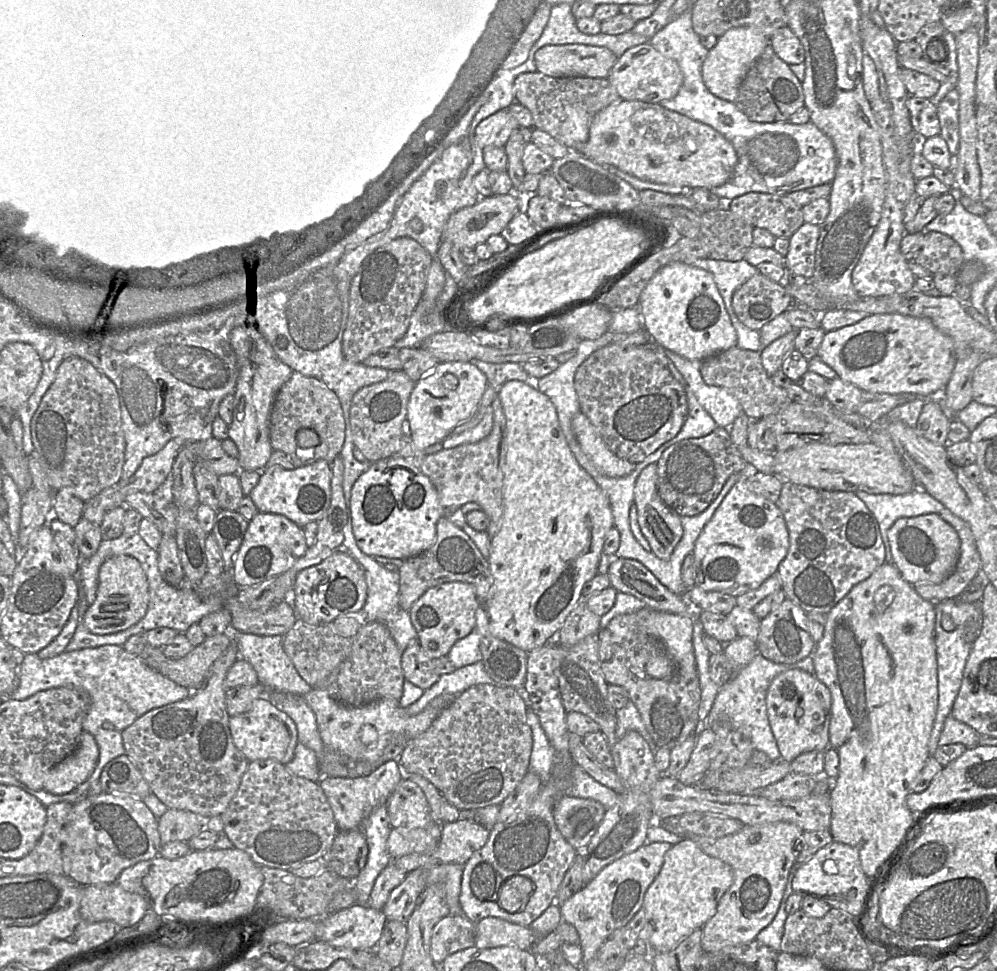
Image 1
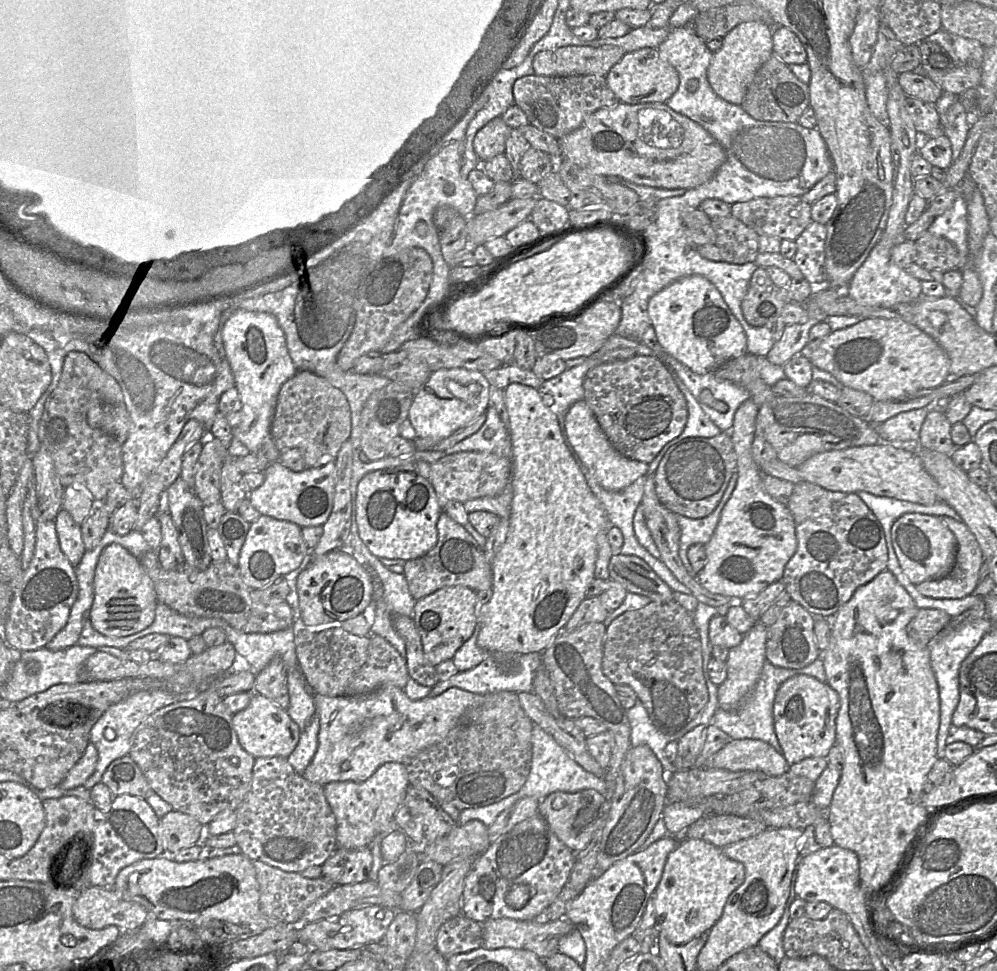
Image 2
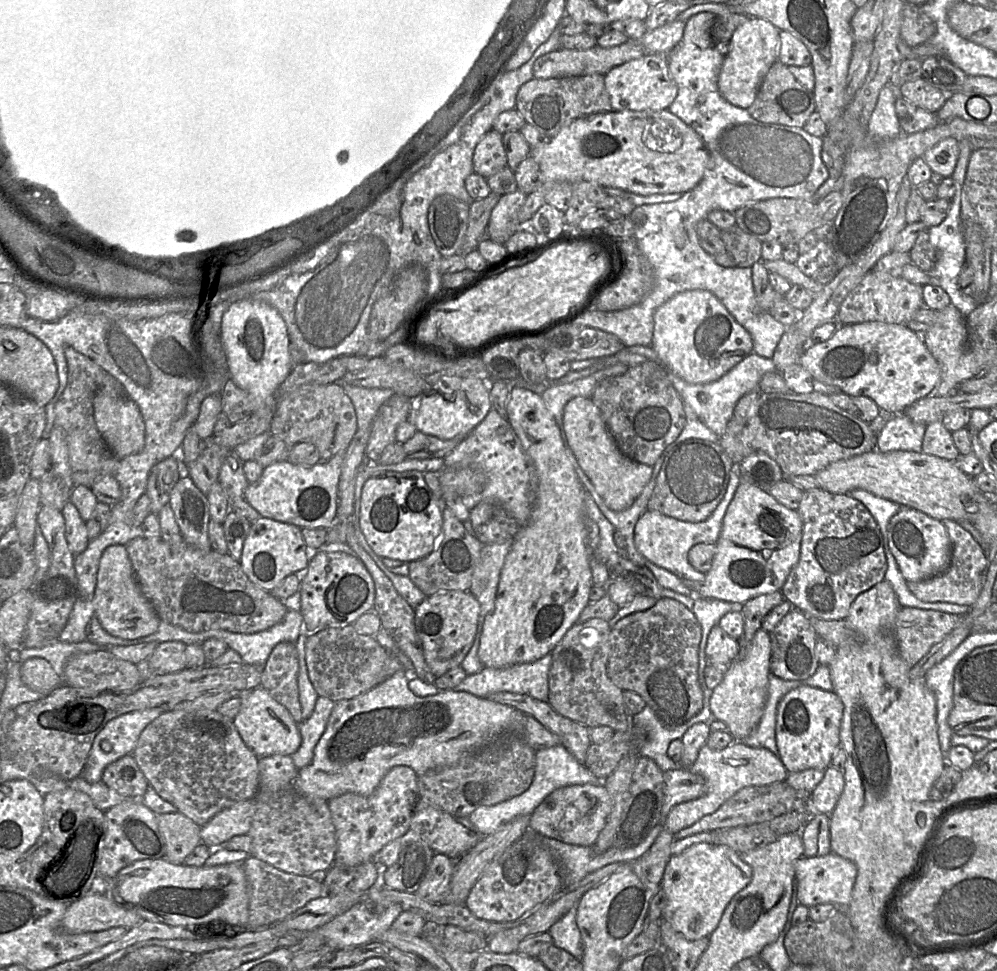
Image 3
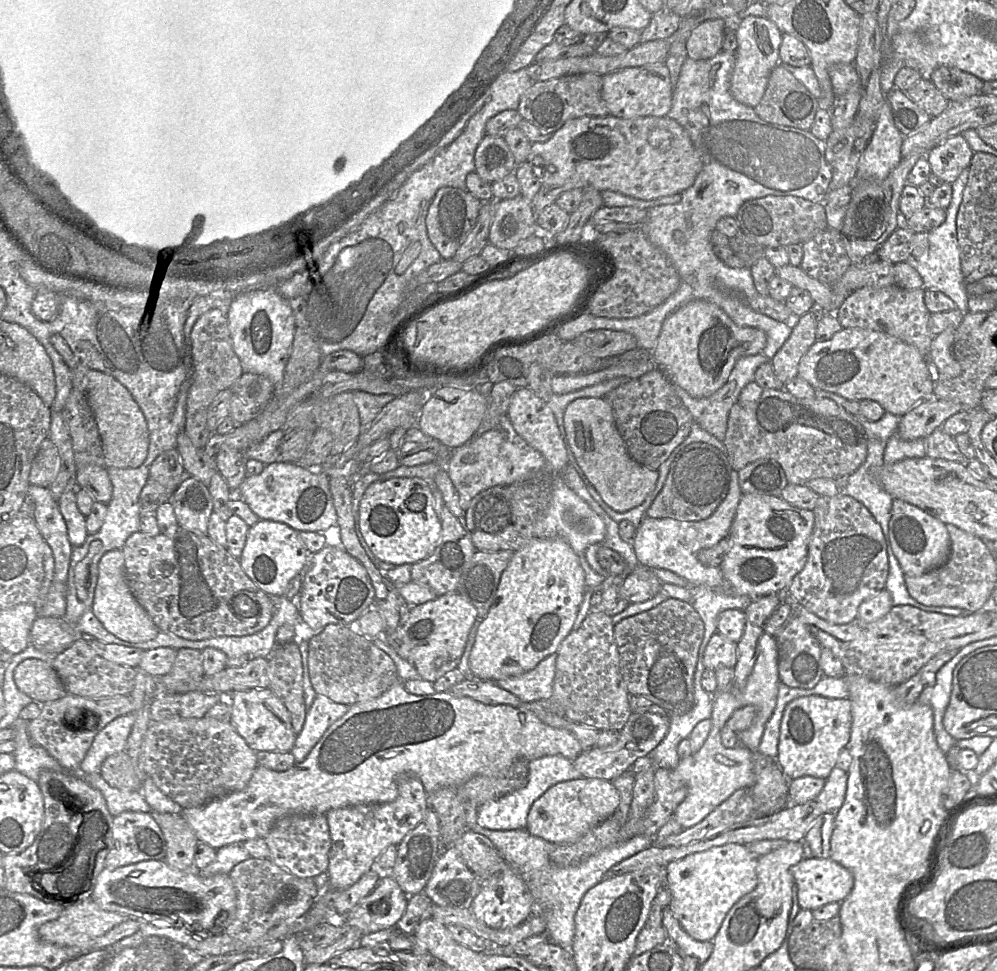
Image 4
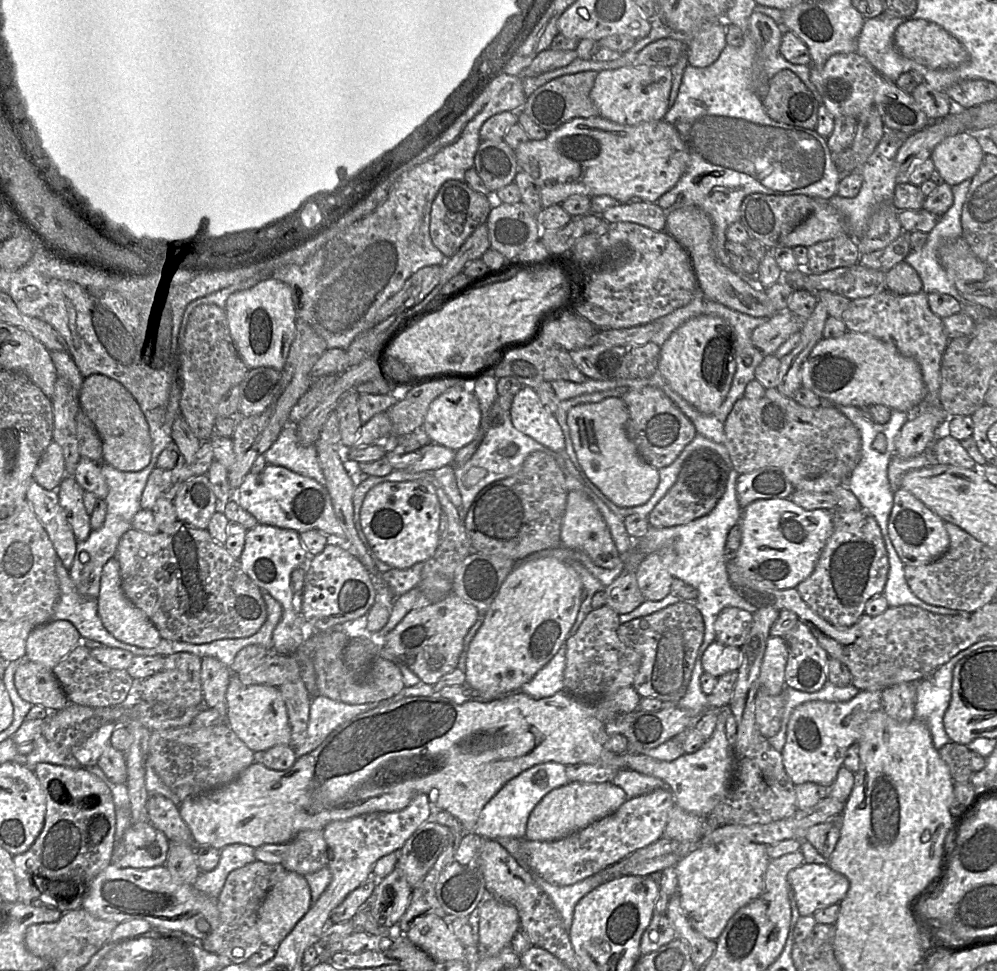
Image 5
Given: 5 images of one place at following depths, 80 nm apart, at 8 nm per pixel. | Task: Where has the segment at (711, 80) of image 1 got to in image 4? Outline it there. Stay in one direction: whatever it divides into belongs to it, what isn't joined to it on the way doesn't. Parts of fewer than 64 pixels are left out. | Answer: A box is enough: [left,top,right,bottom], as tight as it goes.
[730,16,782,108]

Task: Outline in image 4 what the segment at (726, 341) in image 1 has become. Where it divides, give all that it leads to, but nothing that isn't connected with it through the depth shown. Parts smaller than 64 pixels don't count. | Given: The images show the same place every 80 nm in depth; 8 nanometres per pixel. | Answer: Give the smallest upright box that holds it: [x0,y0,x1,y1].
[653,300,767,398]

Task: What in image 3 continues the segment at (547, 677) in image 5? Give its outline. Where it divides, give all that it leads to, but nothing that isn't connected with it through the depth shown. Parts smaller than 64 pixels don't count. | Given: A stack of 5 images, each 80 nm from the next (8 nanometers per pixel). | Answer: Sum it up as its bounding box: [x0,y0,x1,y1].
[454,652,552,700]

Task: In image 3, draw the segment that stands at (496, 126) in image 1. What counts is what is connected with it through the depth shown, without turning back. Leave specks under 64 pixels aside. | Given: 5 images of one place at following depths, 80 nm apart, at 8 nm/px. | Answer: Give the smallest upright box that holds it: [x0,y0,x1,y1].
[473,129,508,179]

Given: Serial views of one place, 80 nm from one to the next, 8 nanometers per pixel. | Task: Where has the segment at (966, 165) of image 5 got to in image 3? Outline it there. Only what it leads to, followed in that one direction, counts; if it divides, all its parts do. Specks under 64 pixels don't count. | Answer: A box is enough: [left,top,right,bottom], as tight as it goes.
[922,137,959,178]

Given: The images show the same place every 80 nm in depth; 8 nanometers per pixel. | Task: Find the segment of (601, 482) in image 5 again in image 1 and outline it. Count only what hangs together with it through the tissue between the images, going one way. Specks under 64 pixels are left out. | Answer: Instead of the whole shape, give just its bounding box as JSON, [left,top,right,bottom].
[572,411,636,478]

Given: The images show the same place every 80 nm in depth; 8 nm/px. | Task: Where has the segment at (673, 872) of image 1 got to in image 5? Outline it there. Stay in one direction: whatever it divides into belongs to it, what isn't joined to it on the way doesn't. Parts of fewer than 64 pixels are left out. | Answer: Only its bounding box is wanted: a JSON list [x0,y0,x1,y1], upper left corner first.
[675,838,770,941]

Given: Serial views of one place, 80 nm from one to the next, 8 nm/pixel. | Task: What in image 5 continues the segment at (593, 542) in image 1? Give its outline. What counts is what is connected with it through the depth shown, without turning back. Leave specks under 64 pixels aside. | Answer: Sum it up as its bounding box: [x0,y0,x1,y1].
[465,386,582,695]

